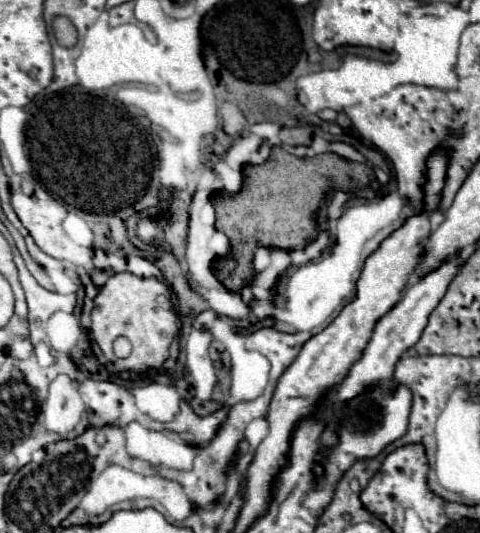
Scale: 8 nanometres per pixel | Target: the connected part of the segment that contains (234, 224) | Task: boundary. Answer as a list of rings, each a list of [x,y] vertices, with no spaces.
[[[271,147],[271,155],[265,163],[243,167],[243,189],[239,193],[215,197],[215,225],[229,237],[233,245],[231,257],[237,263],[233,273],[247,283],[251,281],[251,259],[259,245],[293,251],[313,241],[317,237],[317,209],[325,197],[327,187],[365,187],[373,179],[375,175],[371,167],[365,163],[347,161],[335,153],[301,159],[281,147]]]

